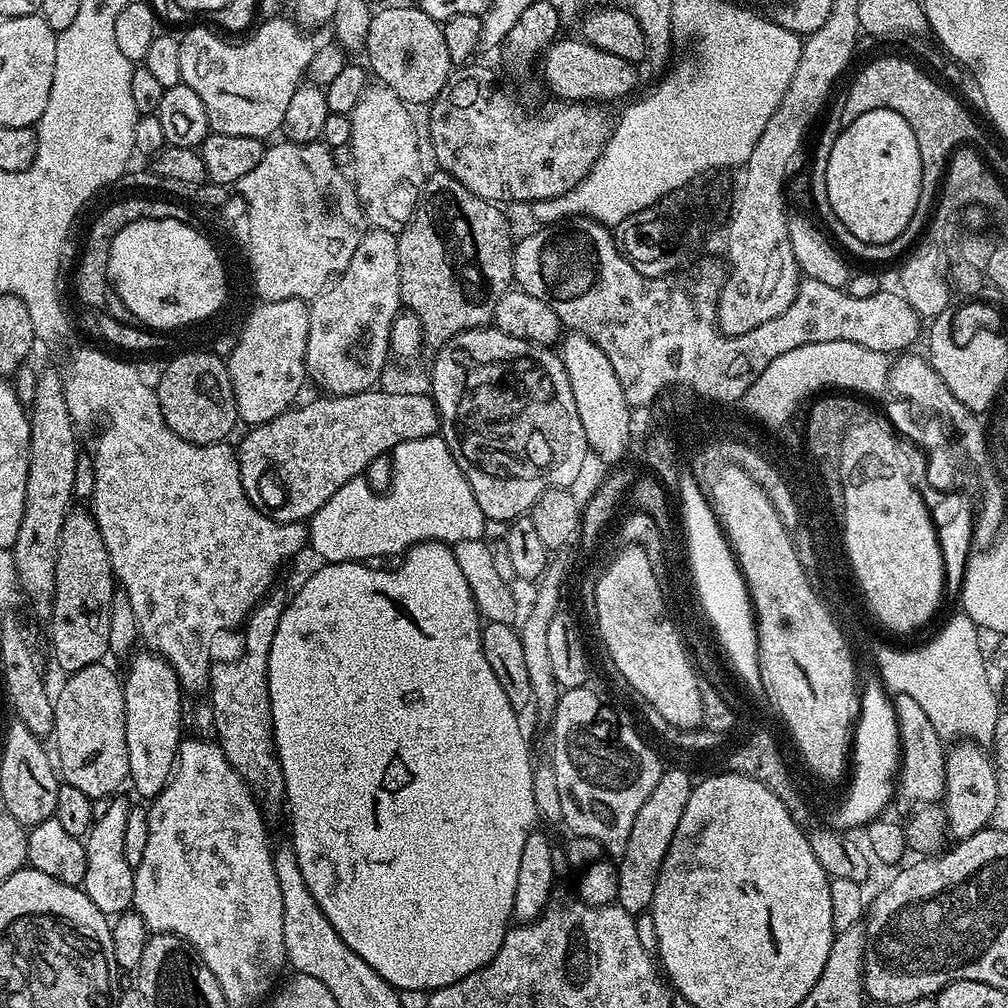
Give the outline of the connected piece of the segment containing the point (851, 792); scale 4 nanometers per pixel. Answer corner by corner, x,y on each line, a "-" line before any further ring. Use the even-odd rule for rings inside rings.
876,674
870,675
868,681
863,681
862,684
862,691
860,692
860,714
856,721
856,726
854,729
854,751
851,753
850,760
850,776
852,772
852,785
848,788
848,797
845,798
844,801
840,804
840,813
836,816
836,821
834,821
835,827
840,830
848,830
844,828
857,828
857,830
863,829
870,821
877,819
881,815
880,812
883,810
884,807
888,804
888,799
893,799
894,796
894,781
897,779
898,776
898,761
900,758
900,735
898,734
898,726
896,725
896,715
894,714
894,710
892,709
892,705
894,703
893,697
889,695
889,691
884,686
884,682
879,679

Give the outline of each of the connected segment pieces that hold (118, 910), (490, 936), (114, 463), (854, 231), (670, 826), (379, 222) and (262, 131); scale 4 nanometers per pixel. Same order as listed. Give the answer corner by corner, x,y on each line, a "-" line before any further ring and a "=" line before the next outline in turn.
123,794
112,796
110,810
106,810
106,818
94,821
91,830
84,840
86,850
86,878
82,885
84,892
98,906
103,916
115,918
132,908
134,898
134,870
130,862
124,860
122,845
125,843
126,818
130,801
=
422,540
403,553
400,562
401,564
397,568
392,568
389,572
383,572
382,569
376,568
380,566
369,566
364,562
325,563
320,566
324,568
318,569
297,590
296,597
293,600
291,597
285,603
282,618
278,618
278,630
274,630
274,642
270,642
270,654
268,655
268,697
272,711
272,738
276,742
276,757
280,760
284,775
286,809
288,808
289,814
292,815
290,843
296,855
298,870
302,870
302,878
306,878
306,886
310,886
310,894
314,896
318,906
326,914
330,926
334,926
334,930
338,930
342,942
346,942
346,946
350,946
350,950
359,954
383,980
397,990
422,990
431,994
442,986
450,986
454,982
466,978
466,974
474,974
474,970
488,967
494,954
498,954
504,941
504,933
508,931
510,921
513,919
514,890
518,886
518,862
522,862
522,846
526,846
528,833
537,827
538,815
534,800
534,786
532,785
534,761
532,762
532,756
528,753
524,732
520,729
522,721
510,706
506,694
502,694
502,686
498,686
498,678
494,678
494,670
490,670
490,662
486,662
486,654
482,654
482,638
480,637
482,617
480,611
476,609
474,594
470,590
470,582
466,582
466,574
462,574
462,569
458,566
455,551
449,545
439,544
436,540
=
80,348
72,356
72,361
68,364
68,372
63,373
64,393
66,394
66,406
70,406
72,423
77,426
92,424
96,419
104,423
104,429
100,432
100,437
96,440
96,453
90,456
94,466
94,490
90,497
90,511
96,517
98,530
102,530
102,538
106,542
106,550
110,554
112,563
112,575
116,578
116,583
130,598
130,606
134,606
134,618
140,627
139,639
144,640
149,649
157,656
167,662
177,678
180,679
181,689
185,693
200,692
209,687
208,673
212,670
216,652
216,639
223,632
232,632
241,627
253,608
268,595
272,584
276,580
276,575
280,572
280,567
287,560
292,560
308,544
308,529
303,523
283,524
276,519
275,515
263,512
260,508
255,508
253,497
246,494
242,486
240,477
240,467
236,461
236,448
228,442
218,444
195,444
186,442
166,426
166,418
162,418
162,406
158,406
155,387
151,383
147,384
142,377
136,373
136,368
132,364
127,364
124,360
115,360
112,356
107,356
104,352
99,352
96,348
=
870,110
862,118
843,125
840,137
826,153
826,194
838,218
839,227
845,229
865,246
894,242
918,206
922,186
922,158
918,138
910,130
910,122
894,110
=
665,767
658,778
658,786
654,786
650,798
642,802
642,810
638,810
638,818
634,818
634,827
630,830
630,842
626,842
626,850
618,857
616,864
618,888
614,900
626,911
644,914
651,909
666,850
670,842
674,842
678,818
682,818
682,810
686,810
686,802
690,802
693,787
694,780
682,769
=
370,86
349,116
351,169
355,172
352,181
364,207
365,219
374,228
398,234
411,220
426,179
419,154
420,139
410,108
390,89
=
284,19
263,21
261,28
257,27
251,35
244,38
249,40
244,40
241,44
227,44
224,41
227,39
211,27
192,28
185,36
179,37
178,55
182,65
182,82
190,86
190,90
194,90
198,98
202,98
211,131
218,134
242,134
242,138
268,138
271,132
279,133
283,129
290,98
294,98
294,90
301,87
310,58
314,58
318,47
317,41
314,42
306,33
299,32
304,30
298,27
295,19

